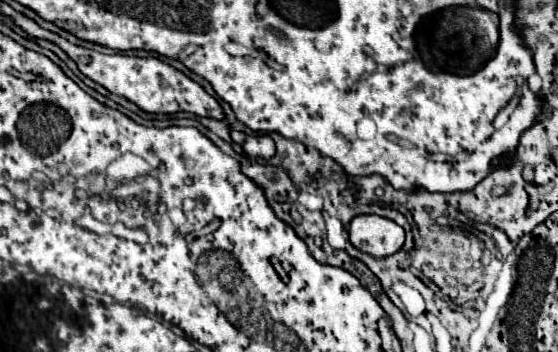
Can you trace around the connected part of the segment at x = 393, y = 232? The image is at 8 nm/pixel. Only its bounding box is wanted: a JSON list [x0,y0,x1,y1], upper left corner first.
[349,215,405,259]

